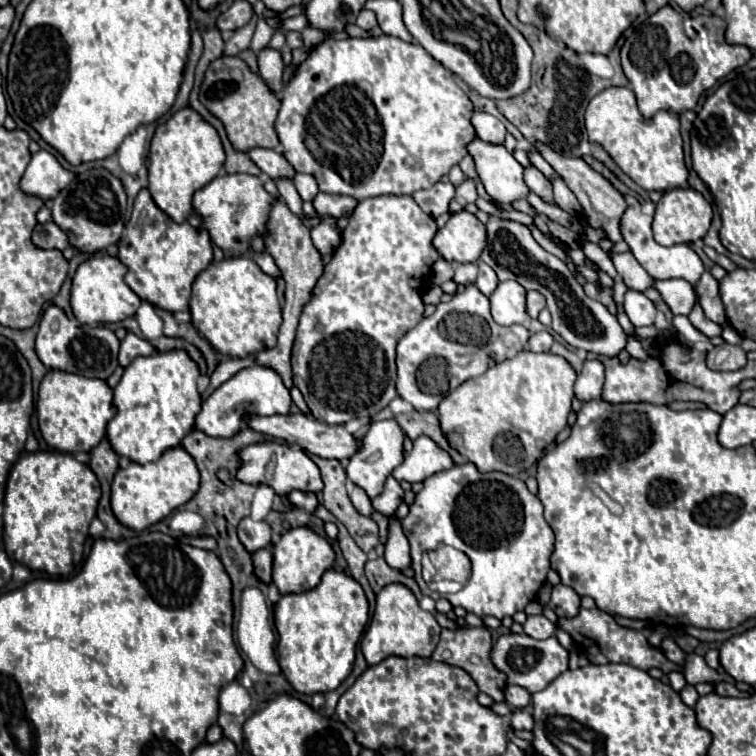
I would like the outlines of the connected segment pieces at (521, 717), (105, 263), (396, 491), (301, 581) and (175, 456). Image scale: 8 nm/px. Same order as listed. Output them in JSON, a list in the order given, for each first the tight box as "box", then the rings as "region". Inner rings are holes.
[{"box":[511,709,533,731],"region":[[[517,709],[517,711],[513,713],[513,717],[511,717],[511,727],[513,727],[515,731],[519,731],[519,729],[531,731],[531,729],[533,729],[533,717],[531,717],[531,713],[527,713],[525,709]]]},{"box":[71,255,141,325],"region":[[[93,255],[77,267],[71,283],[71,309],[79,323],[83,325],[119,323],[135,315],[137,307],[141,305],[141,299],[125,283],[125,273],[127,273],[127,267],[117,257],[111,257],[111,255]]]},{"box":[373,477,403,517],"region":[[[387,477],[385,491],[383,491],[383,495],[379,495],[373,501],[373,507],[375,507],[375,511],[379,511],[379,513],[389,517],[389,515],[395,513],[395,509],[399,507],[401,501],[403,501],[403,489],[401,489],[399,481],[395,477]]]},{"box":[271,527,335,595],"region":[[[297,527],[283,533],[271,551],[273,551],[273,583],[277,585],[281,595],[303,593],[313,589],[319,583],[321,575],[327,569],[331,569],[335,561],[335,553],[331,545],[307,527]]]},{"box":[111,447,199,531],"region":[[[175,447],[167,449],[163,457],[155,463],[129,463],[129,467],[119,469],[111,485],[111,509],[119,523],[133,531],[143,531],[149,525],[163,521],[177,507],[185,505],[197,489],[199,469],[195,467],[195,461],[191,459],[191,455],[187,455],[187,451],[183,451],[183,447]]]}]

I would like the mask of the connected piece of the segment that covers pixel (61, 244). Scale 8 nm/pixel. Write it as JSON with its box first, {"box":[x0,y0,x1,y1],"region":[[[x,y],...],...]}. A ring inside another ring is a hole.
{"box":[31,221,67,251],"region":[[[49,221],[45,225],[37,225],[33,235],[31,235],[31,241],[39,249],[59,249],[59,251],[63,251],[67,247],[67,235],[53,221]]]}

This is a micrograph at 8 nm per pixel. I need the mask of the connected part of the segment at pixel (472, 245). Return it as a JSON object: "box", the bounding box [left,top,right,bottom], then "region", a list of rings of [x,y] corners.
{"box":[433,211,487,263],"region":[[[467,211],[449,217],[443,229],[437,231],[433,247],[447,259],[457,263],[475,263],[487,245],[485,225]]]}

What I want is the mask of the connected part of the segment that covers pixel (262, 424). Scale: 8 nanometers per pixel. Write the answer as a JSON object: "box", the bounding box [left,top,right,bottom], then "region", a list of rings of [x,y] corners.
{"box":[245,413,361,461],"region":[[[295,413],[295,415],[269,415],[269,417],[261,417],[261,415],[247,415],[245,417],[247,427],[251,427],[257,433],[275,437],[275,439],[285,439],[289,443],[299,445],[303,451],[319,455],[323,459],[337,459],[337,461],[345,461],[351,459],[351,455],[355,455],[355,451],[359,451],[361,441],[355,439],[343,425],[327,425],[323,421],[315,421],[303,413]]]}

